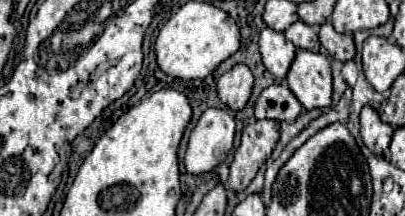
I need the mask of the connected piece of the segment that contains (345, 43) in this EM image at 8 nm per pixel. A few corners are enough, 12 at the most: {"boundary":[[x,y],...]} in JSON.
{"boundary":[[320,26],[320,44],[340,62],[356,56],[352,34]]}

